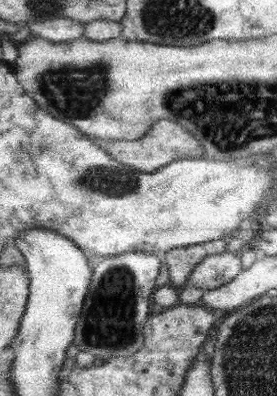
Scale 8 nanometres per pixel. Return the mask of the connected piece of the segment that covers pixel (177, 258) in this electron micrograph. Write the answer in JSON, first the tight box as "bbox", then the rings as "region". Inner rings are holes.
{"bbox":[162,239,231,291],"region":[[[217,239],[207,243],[173,248],[165,252],[162,259],[169,269],[169,284],[179,291],[187,285],[193,268],[208,255],[220,254],[231,248],[229,240]]]}

